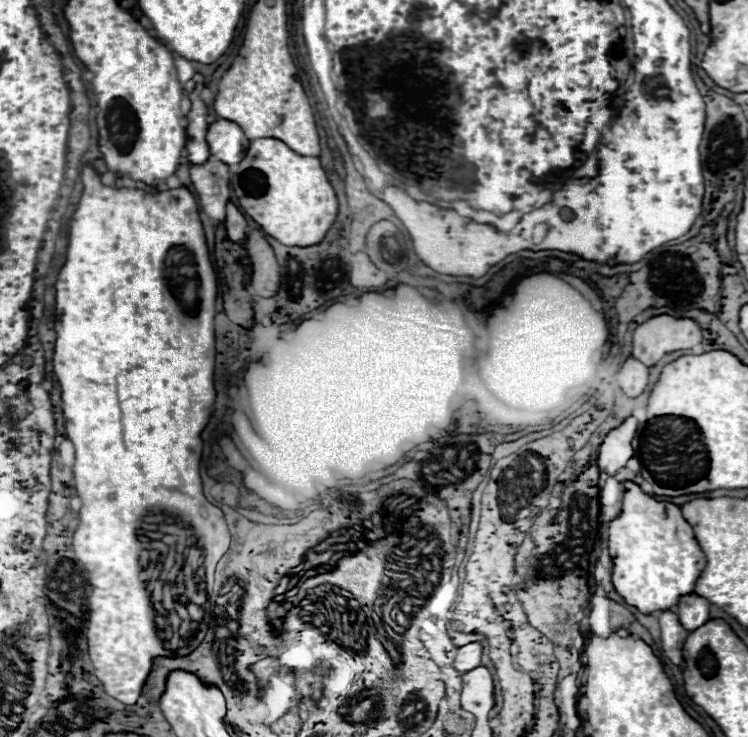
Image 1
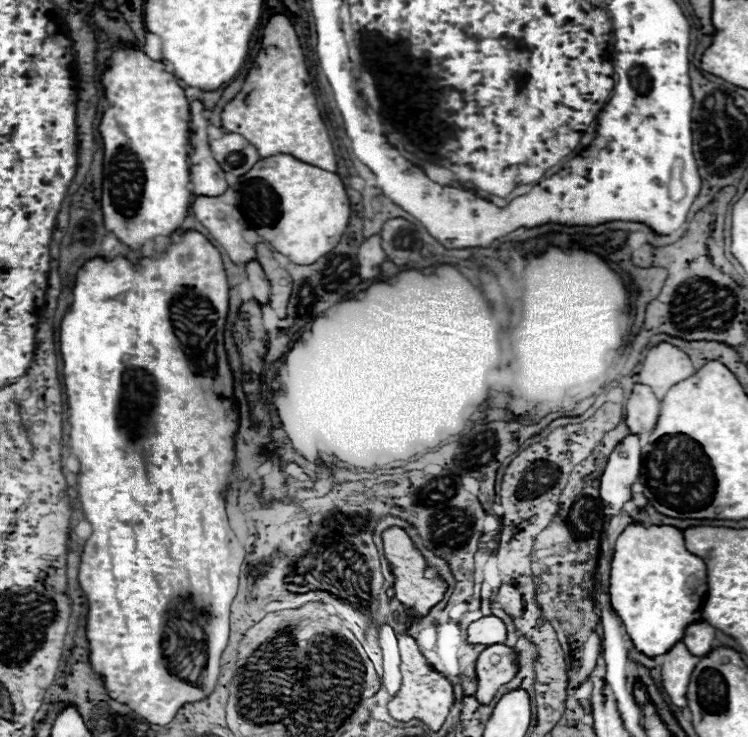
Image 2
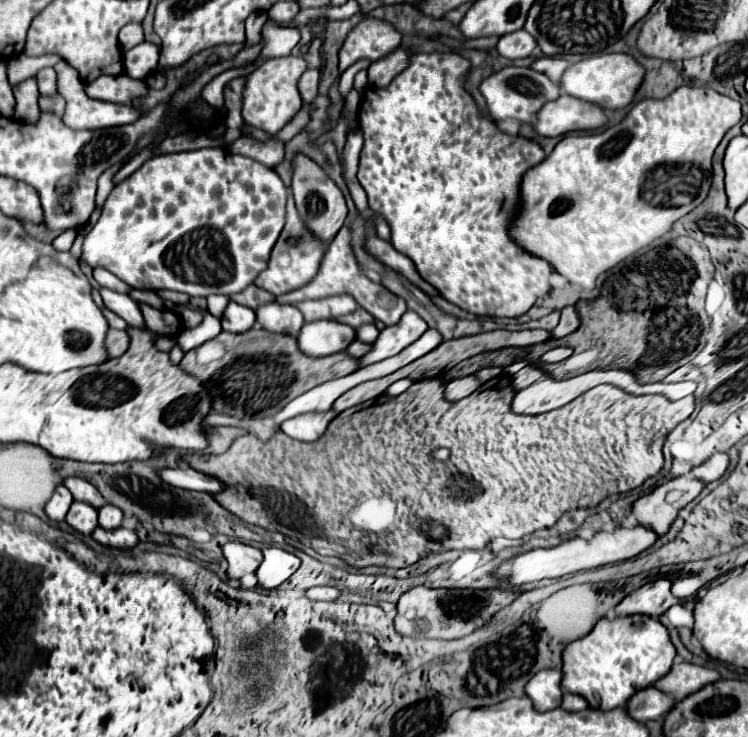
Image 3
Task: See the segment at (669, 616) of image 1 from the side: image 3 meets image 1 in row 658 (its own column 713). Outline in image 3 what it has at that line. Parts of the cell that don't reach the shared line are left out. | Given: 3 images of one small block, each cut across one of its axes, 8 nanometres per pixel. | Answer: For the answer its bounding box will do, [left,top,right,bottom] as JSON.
[652,662,720,700]

